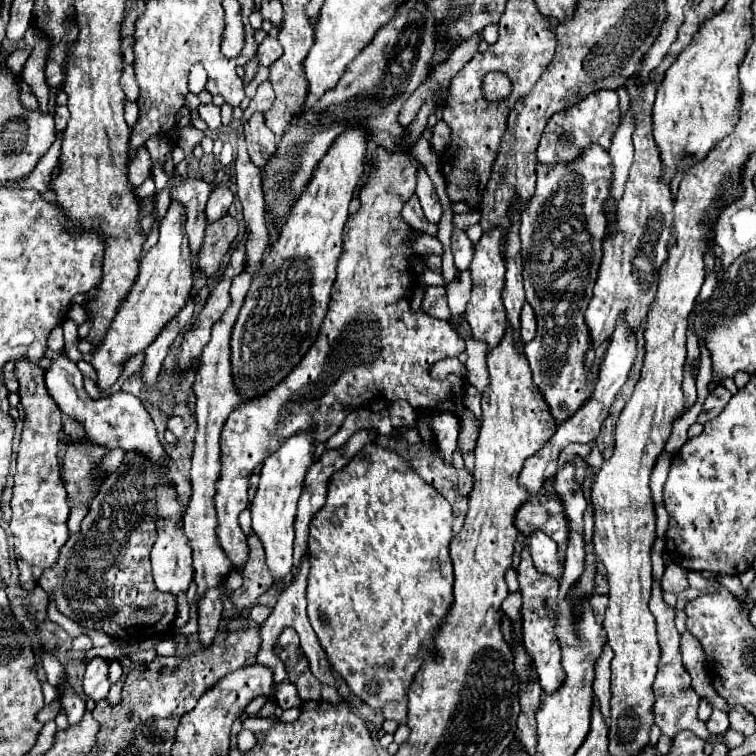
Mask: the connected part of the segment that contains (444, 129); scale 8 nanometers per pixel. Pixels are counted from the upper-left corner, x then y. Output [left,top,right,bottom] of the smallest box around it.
[431,121,449,153]

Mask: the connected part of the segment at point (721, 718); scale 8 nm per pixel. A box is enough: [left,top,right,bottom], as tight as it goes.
[707,709,729,735]

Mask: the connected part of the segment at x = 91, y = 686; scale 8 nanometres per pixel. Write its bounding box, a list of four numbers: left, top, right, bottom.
[83,657,111,701]

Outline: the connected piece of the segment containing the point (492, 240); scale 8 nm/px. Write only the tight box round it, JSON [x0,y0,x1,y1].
[465,229,507,347]

